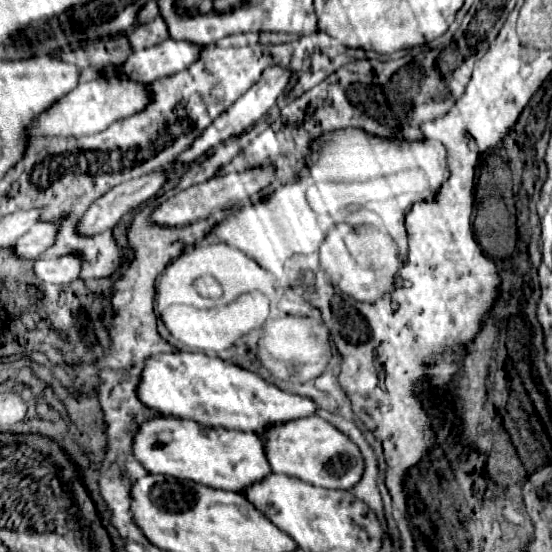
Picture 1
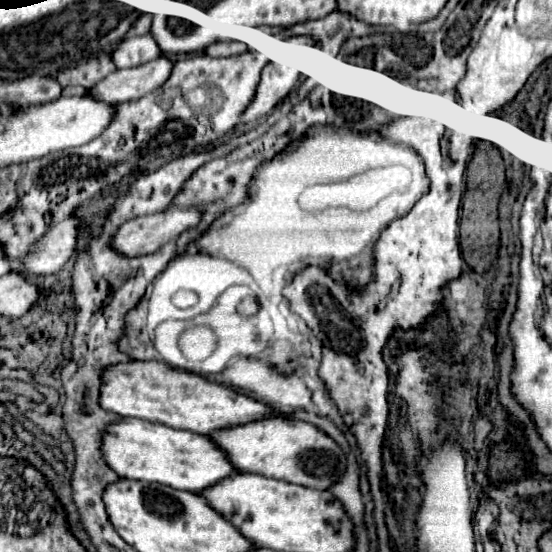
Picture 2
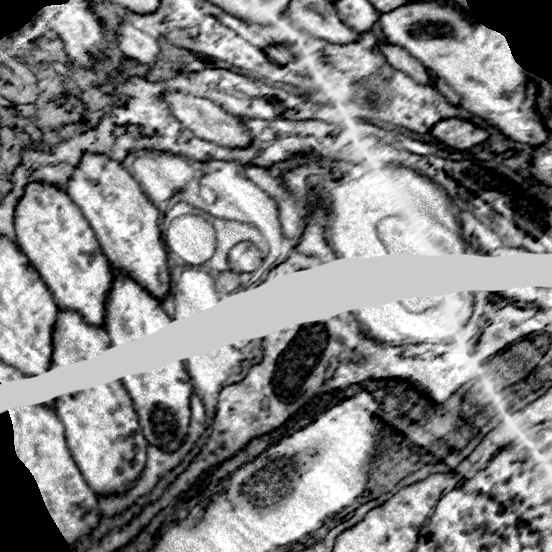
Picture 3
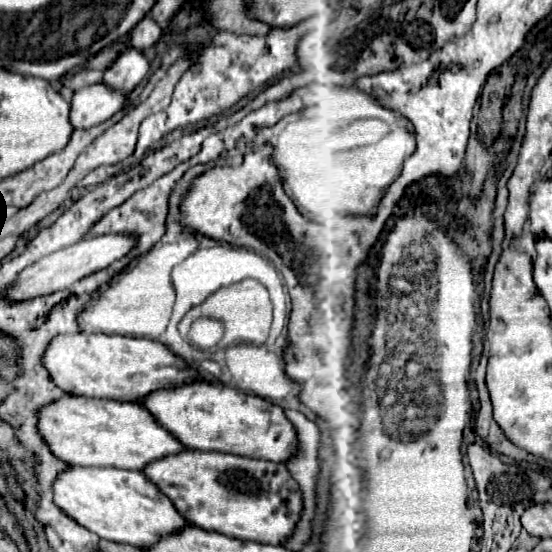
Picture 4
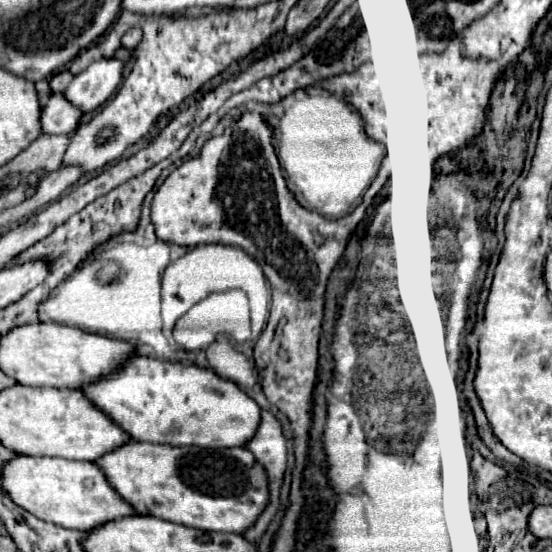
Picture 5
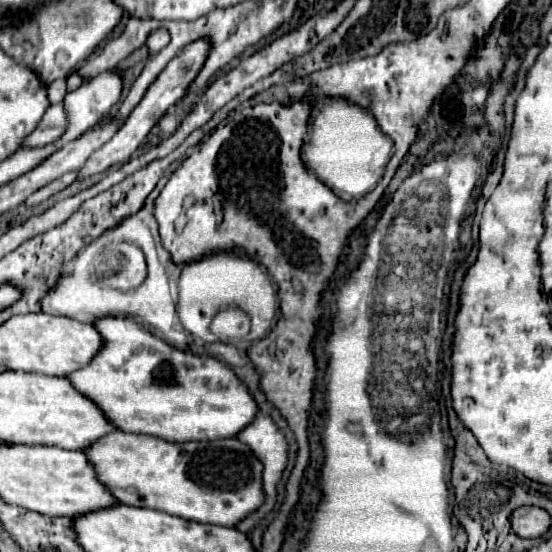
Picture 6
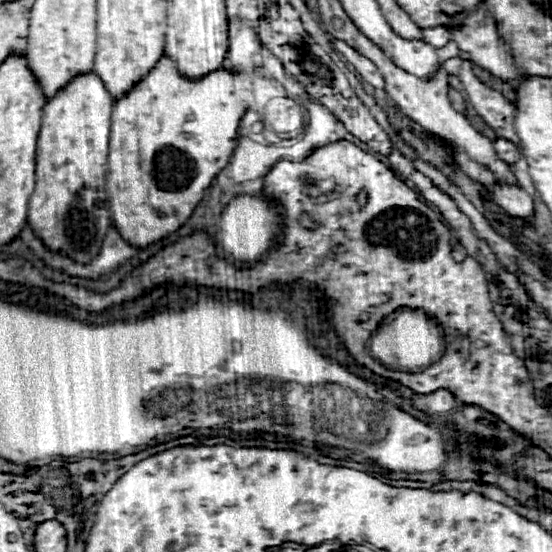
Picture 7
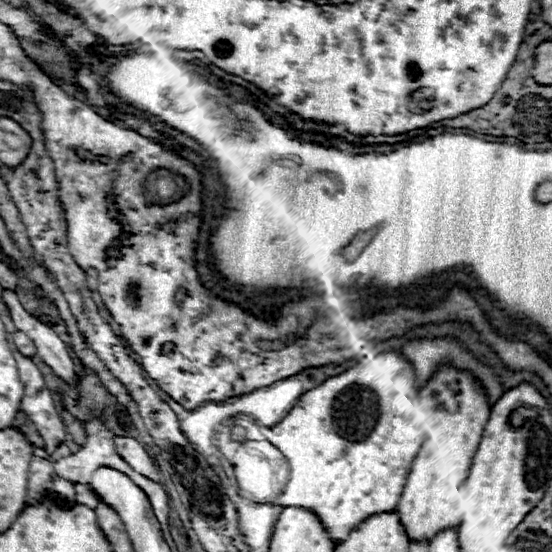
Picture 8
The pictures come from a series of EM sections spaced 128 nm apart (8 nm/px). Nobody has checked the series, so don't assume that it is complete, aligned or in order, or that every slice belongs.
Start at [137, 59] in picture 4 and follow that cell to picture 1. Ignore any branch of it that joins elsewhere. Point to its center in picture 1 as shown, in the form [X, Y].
[143, 37]

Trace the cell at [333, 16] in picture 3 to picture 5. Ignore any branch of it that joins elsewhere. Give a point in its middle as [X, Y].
[59, 117]

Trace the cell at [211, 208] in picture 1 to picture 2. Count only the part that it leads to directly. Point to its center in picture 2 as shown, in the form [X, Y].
[143, 235]

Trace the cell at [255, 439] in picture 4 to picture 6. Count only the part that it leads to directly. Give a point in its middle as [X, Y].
[145, 387]

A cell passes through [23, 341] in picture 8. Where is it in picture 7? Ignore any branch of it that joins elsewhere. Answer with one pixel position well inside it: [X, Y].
[505, 150]

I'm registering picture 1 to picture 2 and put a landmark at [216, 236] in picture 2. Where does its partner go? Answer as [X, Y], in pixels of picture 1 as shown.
[221, 225]

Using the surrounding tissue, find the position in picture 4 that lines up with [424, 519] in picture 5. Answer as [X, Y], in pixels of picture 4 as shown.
[434, 511]

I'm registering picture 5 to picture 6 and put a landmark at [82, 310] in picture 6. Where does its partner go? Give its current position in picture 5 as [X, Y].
[62, 314]

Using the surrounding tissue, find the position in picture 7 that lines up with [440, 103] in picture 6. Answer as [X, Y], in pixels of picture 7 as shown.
[460, 427]

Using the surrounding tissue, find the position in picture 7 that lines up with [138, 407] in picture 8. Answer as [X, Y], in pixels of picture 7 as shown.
[388, 123]

